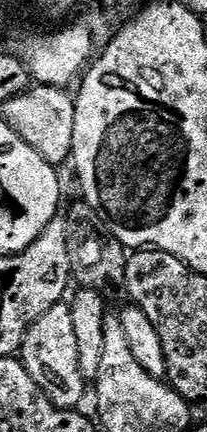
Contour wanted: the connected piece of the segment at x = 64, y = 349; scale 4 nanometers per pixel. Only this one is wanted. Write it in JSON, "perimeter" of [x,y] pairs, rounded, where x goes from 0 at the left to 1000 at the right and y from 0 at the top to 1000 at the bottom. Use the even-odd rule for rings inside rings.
{"perimeter":[[[319,697],[280,699],[130,762],[101,813],[111,850],[179,880],[179,889],[304,949],[377,942],[401,910],[425,910],[430,884],[391,861],[391,833],[372,824],[372,775],[353,762],[343,711]]]}

